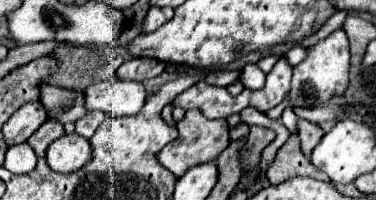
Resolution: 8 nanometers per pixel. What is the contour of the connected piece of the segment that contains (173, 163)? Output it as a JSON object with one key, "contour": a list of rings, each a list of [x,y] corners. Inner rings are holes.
{"contour":[[[188,110],[186,116],[178,122],[178,126],[180,126],[180,136],[158,152],[160,164],[166,166],[170,172],[174,172],[176,178],[180,178],[188,168],[196,164],[212,162],[230,144],[226,120],[206,120],[206,116],[202,116],[202,112],[198,110]]]}

